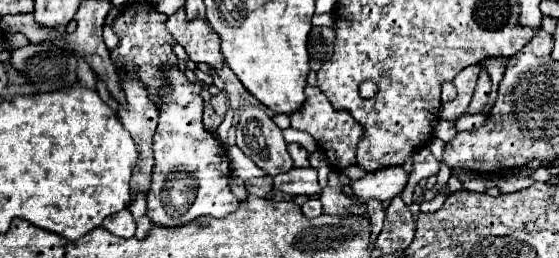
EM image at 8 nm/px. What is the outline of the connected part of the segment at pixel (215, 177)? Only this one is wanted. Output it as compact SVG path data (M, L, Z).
M169 68L171 84L163 92L163 106L159 108L159 126L153 136L153 180L147 192L147 216L155 226L177 228L199 216L223 218L237 210L239 200L229 188L229 164L225 148L217 144L215 136L203 128L203 98L201 84L189 82L179 68Z

